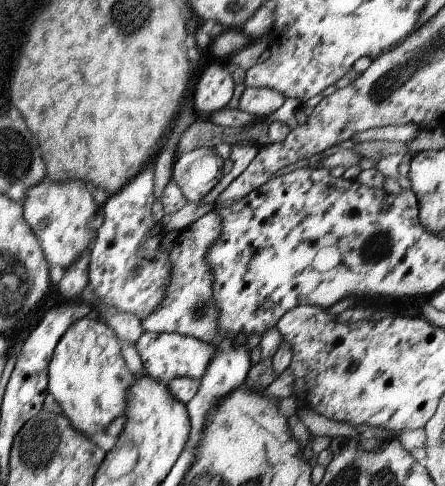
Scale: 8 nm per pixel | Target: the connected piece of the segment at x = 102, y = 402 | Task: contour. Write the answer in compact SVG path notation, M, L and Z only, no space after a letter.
M96 314L75 319L59 339L49 361L48 392L51 392L55 401L61 405L62 414L67 416L72 427L88 437L100 431L105 432L106 426L114 421L115 417L123 416L128 403L126 394L133 381L134 376L125 364L118 336L101 316Z

